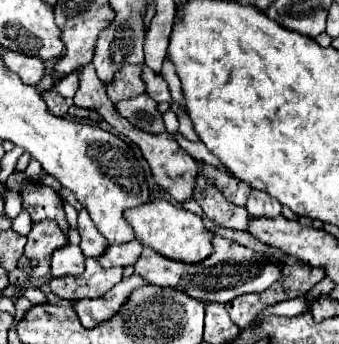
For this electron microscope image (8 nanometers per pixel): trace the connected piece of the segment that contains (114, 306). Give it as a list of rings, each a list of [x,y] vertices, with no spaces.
[[[132,274],[128,278],[122,278],[122,282],[118,282],[108,294],[94,298],[94,300],[78,300],[76,302],[76,312],[78,318],[82,322],[84,328],[94,328],[100,322],[108,322],[108,318],[112,318],[112,314],[116,314],[116,310],[120,310],[120,306],[124,306],[124,302],[130,298],[132,290],[146,286],[144,278],[138,278],[138,274]]]

